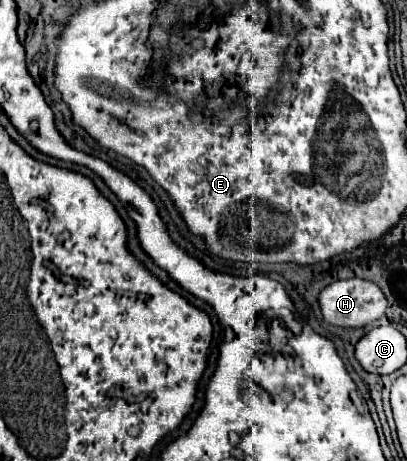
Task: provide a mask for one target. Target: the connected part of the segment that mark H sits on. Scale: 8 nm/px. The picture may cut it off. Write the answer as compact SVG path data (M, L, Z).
M342 279L320 293L322 315L342 327L364 327L378 321L386 311L386 297L378 285L366 279Z

